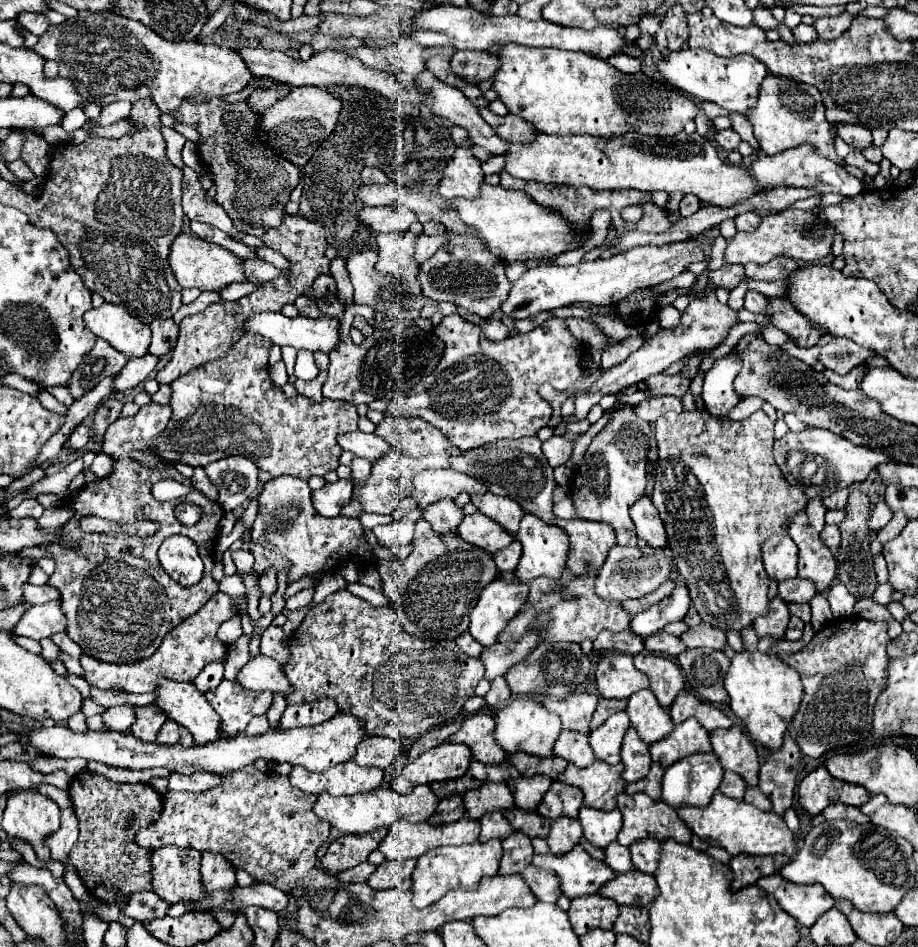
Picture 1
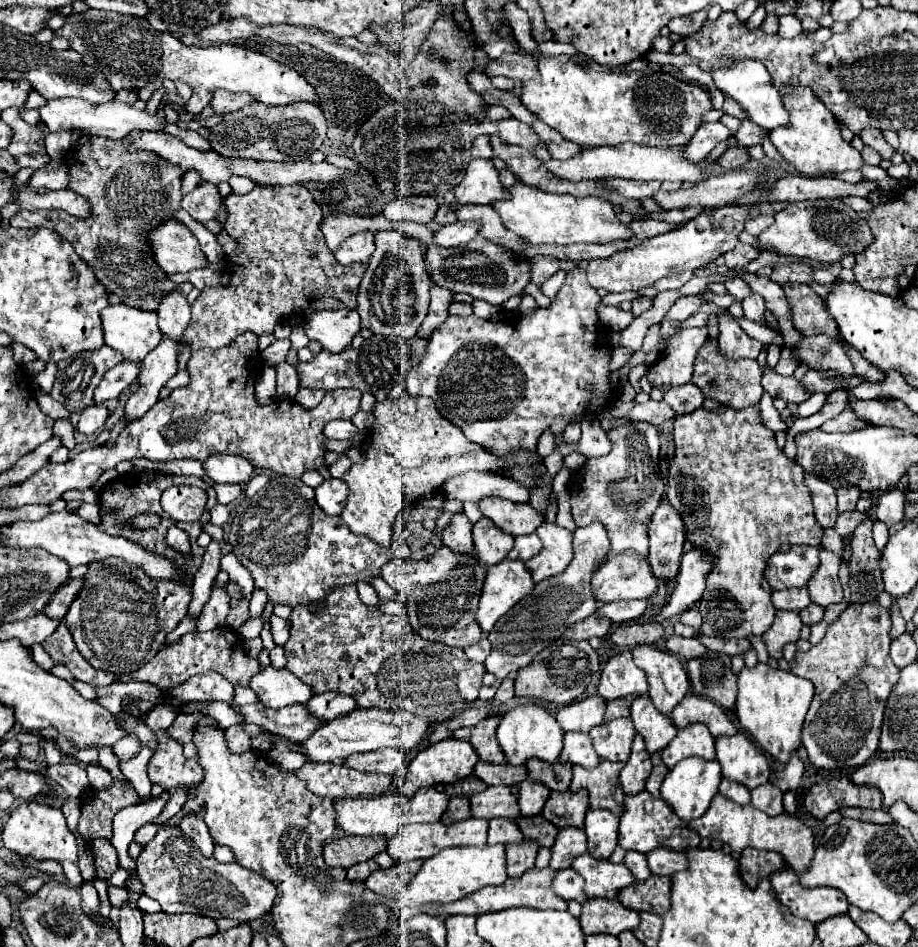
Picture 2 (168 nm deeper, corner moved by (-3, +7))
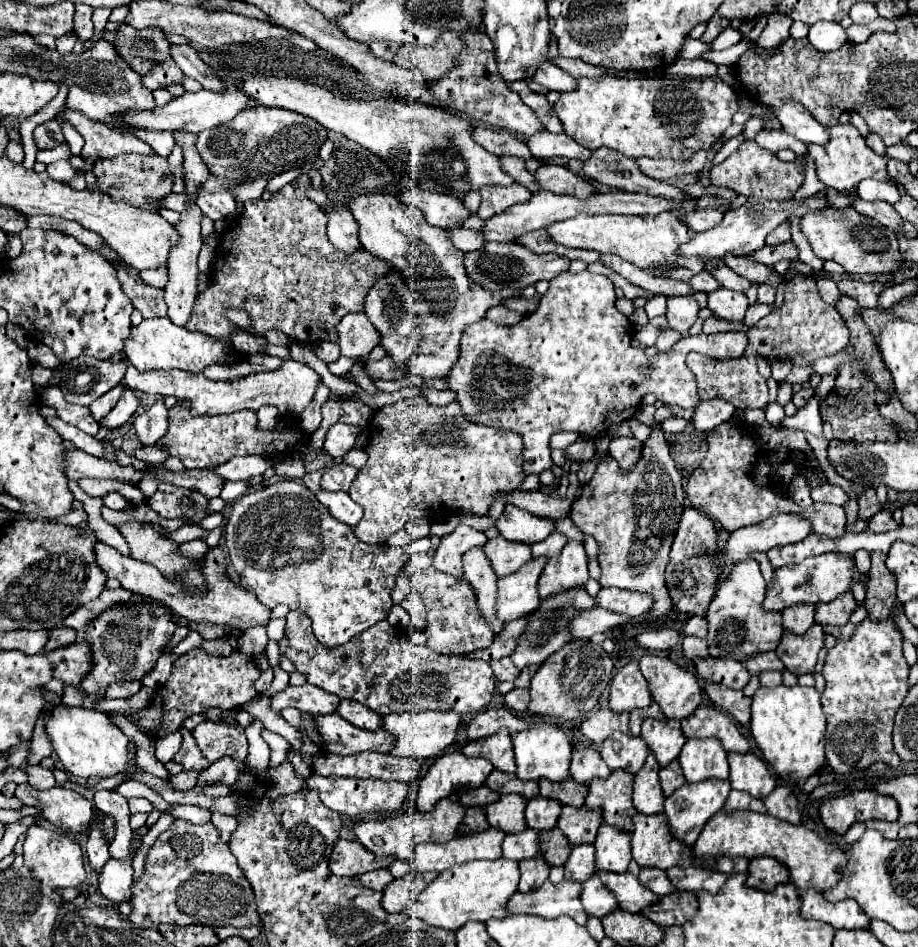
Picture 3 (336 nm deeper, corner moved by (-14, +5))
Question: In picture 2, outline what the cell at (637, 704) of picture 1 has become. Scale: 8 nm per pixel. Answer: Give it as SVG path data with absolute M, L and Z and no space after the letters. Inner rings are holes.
M647 696L635 698L631 706L631 720L635 730L643 736L647 752L659 752L669 746L669 742L677 736L677 728L673 726L671 718L659 714Z

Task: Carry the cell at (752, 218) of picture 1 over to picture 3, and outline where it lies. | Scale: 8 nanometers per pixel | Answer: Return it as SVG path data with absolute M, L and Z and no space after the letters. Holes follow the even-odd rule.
M784 222L782 226L774 228L774 232L770 232L770 234L766 236L766 244L772 244L772 246L784 244L784 242L788 242L788 240L790 240L790 222Z

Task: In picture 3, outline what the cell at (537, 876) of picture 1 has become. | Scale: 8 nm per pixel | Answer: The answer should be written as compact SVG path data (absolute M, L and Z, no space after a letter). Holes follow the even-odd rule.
M592 876L590 880L586 880L586 884L582 884L580 900L584 910L596 918L604 918L618 908L616 898L612 896L612 892L608 892L608 888L600 882L598 876Z

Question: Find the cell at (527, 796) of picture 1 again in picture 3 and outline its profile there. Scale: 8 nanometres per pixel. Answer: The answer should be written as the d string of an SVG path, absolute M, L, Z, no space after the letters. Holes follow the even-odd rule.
M536 796L528 800L526 806L526 824L534 830L550 830L556 826L562 806L556 800L546 800L544 796Z

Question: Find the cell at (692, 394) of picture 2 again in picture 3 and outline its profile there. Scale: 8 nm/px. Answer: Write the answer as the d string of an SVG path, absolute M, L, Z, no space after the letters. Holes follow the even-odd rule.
M700 400L700 404L694 408L694 416L690 422L696 426L696 430L708 432L718 424L730 420L734 410L736 408L726 400Z

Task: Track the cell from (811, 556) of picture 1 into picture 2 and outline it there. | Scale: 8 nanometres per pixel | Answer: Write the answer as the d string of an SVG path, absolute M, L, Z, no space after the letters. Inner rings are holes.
M821 550L821 566L815 572L815 578L811 578L807 586L813 604L827 608L829 604L837 604L843 600L843 588L837 578L839 566L841 566L841 560L833 552Z

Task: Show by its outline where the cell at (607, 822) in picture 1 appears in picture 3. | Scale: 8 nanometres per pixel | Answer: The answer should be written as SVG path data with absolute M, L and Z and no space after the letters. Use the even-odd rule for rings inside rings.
M602 824L598 828L598 836L594 842L596 848L596 868L606 872L626 872L630 854L630 832L610 828L610 824Z

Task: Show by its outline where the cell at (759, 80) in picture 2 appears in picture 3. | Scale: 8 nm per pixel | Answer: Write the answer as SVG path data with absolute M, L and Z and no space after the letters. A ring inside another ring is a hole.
M784 100L782 106L774 108L776 118L780 120L782 128L792 134L794 138L802 140L802 142L816 142L816 144L824 144L828 140L828 132L822 124L818 124L818 120L814 120L814 116L810 116L810 112L806 112L806 108L802 108L802 104L798 104L796 100Z

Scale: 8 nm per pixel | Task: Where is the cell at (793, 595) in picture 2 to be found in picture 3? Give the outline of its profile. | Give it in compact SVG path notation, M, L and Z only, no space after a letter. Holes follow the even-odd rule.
M794 604L782 612L782 626L794 634L804 634L814 624L814 604Z

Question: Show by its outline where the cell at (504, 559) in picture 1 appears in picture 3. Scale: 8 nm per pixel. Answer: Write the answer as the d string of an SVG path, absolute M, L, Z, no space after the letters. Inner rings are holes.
M554 530L546 540L538 542L538 544L532 544L532 558L558 556L558 552L562 552L564 544L566 544L566 536Z

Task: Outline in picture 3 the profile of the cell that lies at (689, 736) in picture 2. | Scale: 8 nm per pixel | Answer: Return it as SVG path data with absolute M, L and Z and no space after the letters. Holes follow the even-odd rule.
M714 738L688 740L678 756L688 782L702 782L708 778L728 778L726 750Z

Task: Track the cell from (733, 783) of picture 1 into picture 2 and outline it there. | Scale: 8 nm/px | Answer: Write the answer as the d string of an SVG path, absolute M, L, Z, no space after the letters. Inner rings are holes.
M727 778L721 780L721 784L719 784L719 794L723 794L725 798L729 798L729 800L733 800L733 802L737 802L737 804L749 804L749 802L751 802L749 790L743 788L743 786L739 786L739 782L731 782L731 780L727 780Z

